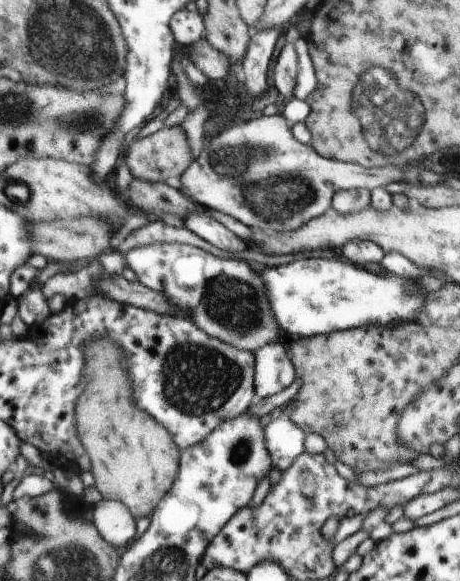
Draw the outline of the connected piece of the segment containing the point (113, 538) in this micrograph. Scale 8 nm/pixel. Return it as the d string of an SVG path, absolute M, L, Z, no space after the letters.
M101 498L93 505L91 519L99 535L116 548L127 545L137 535L135 519L120 501Z

